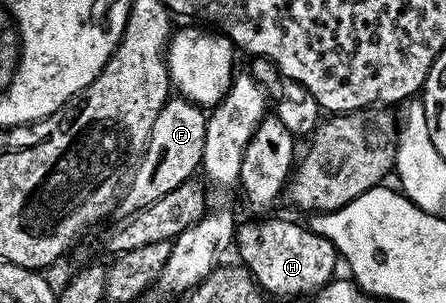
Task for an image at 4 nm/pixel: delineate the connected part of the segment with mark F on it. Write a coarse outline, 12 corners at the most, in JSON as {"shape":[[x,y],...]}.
{"shape":[[167,99],[117,201],[123,217],[199,171],[207,113]]}

